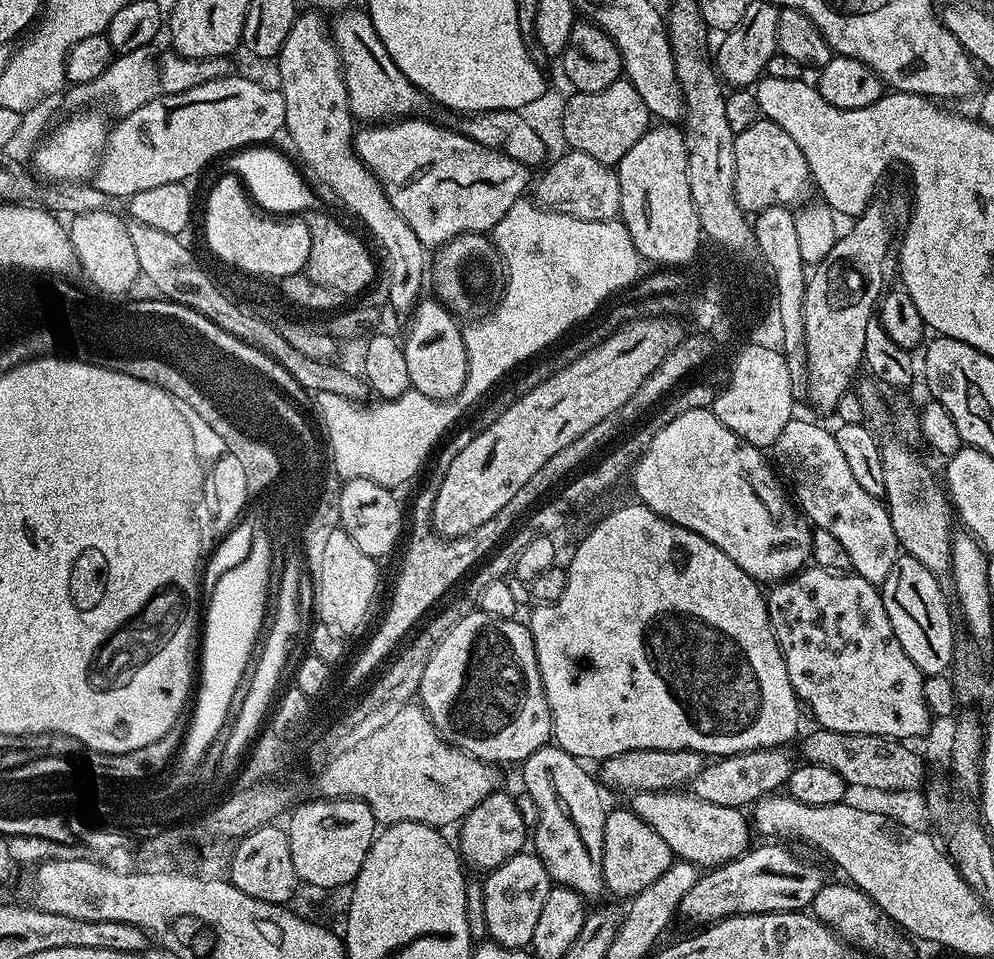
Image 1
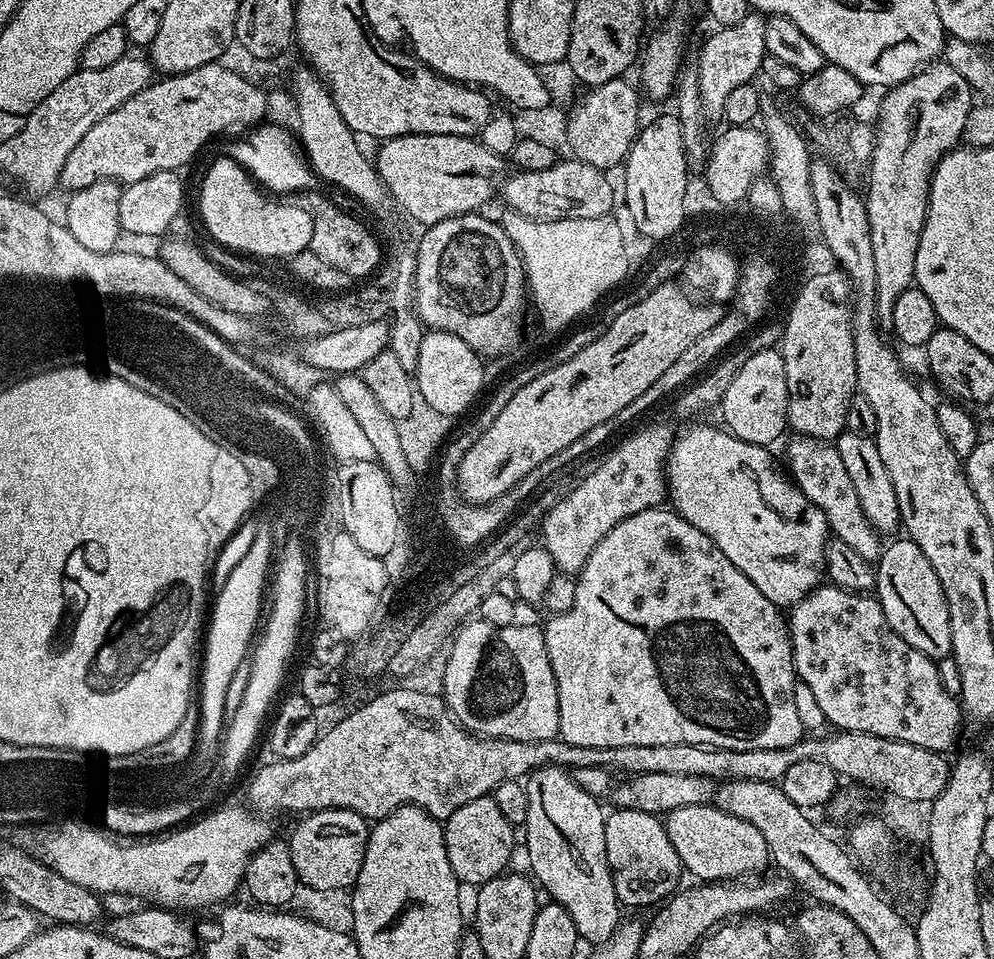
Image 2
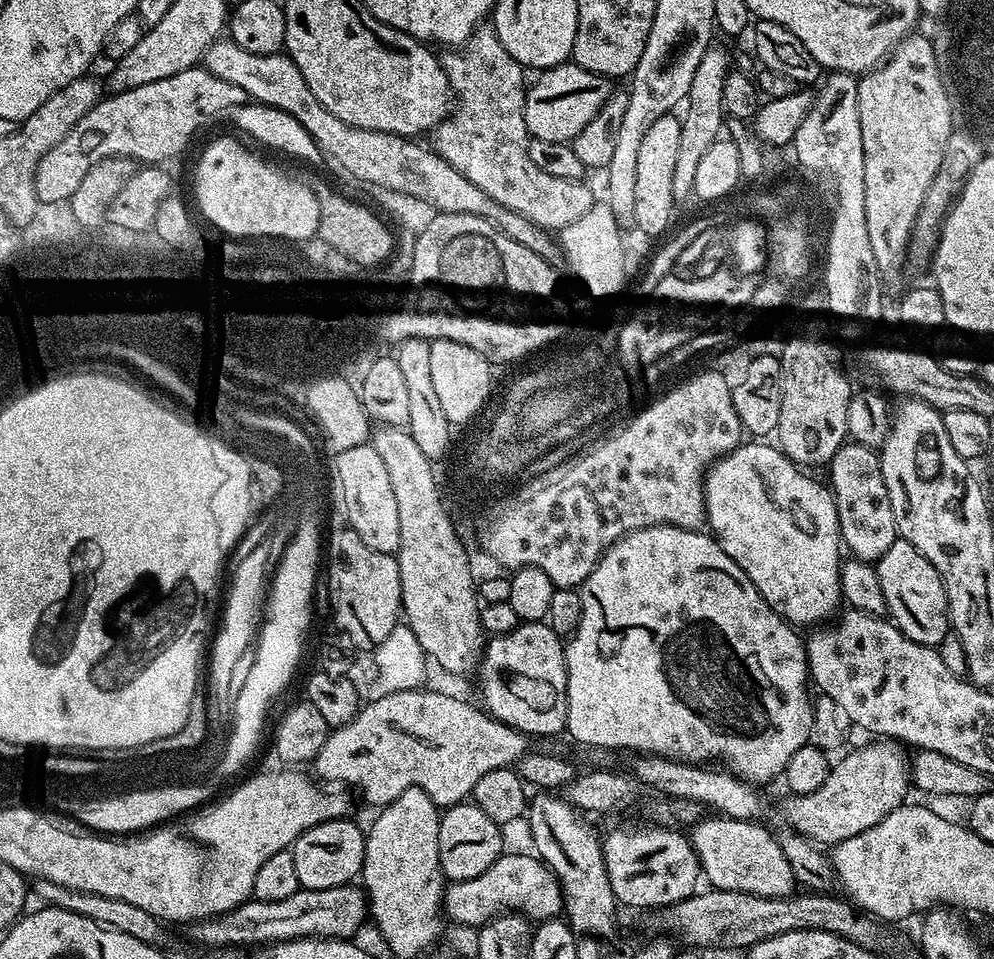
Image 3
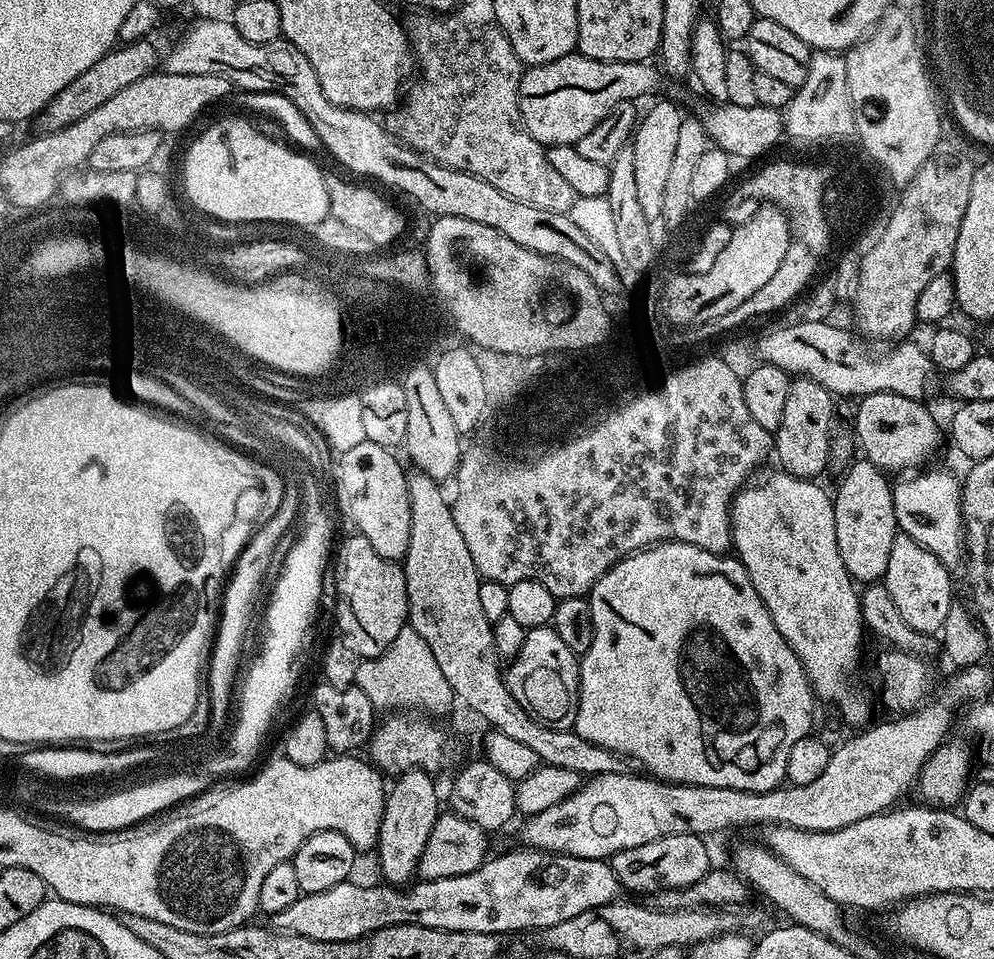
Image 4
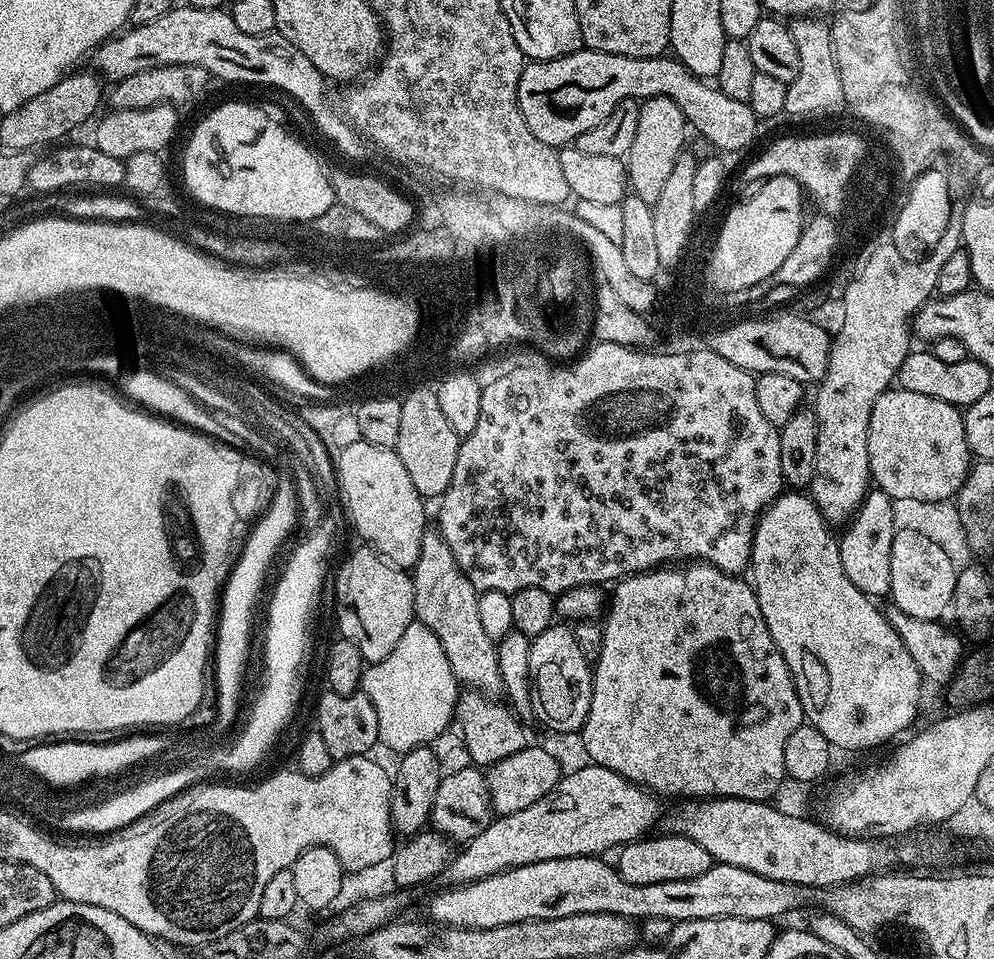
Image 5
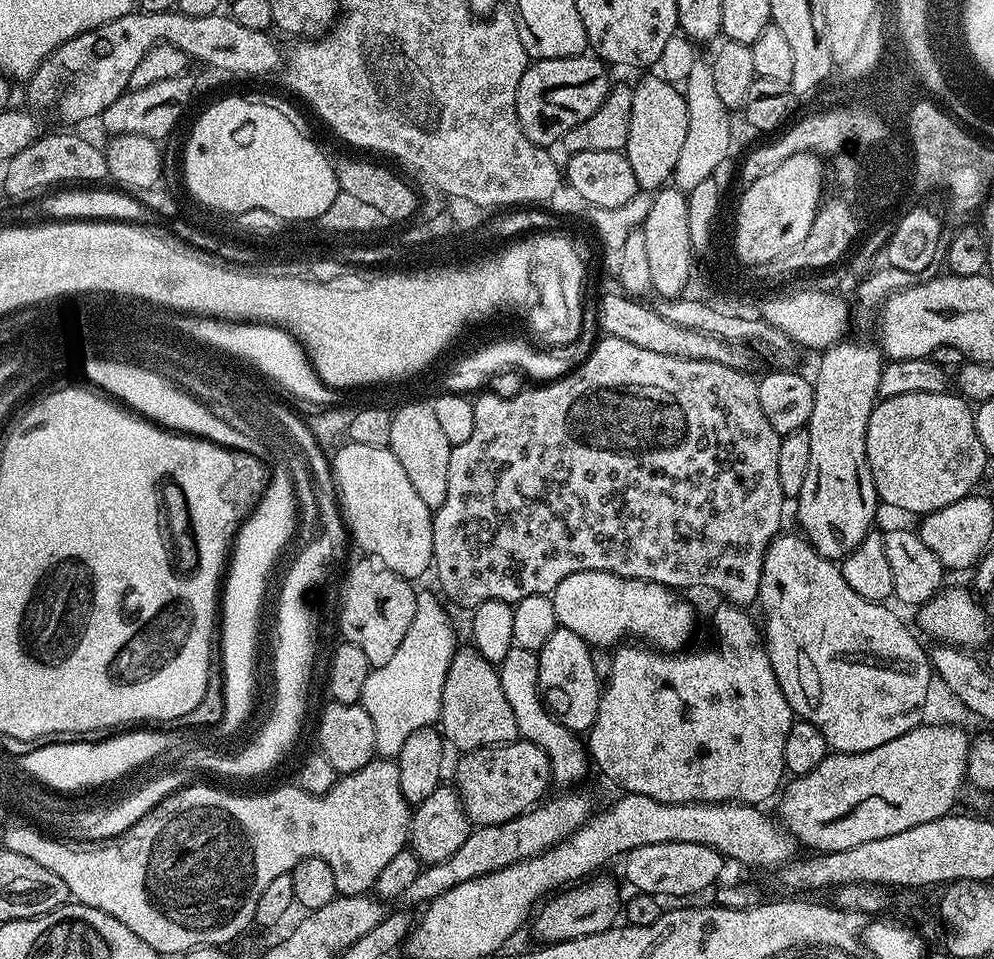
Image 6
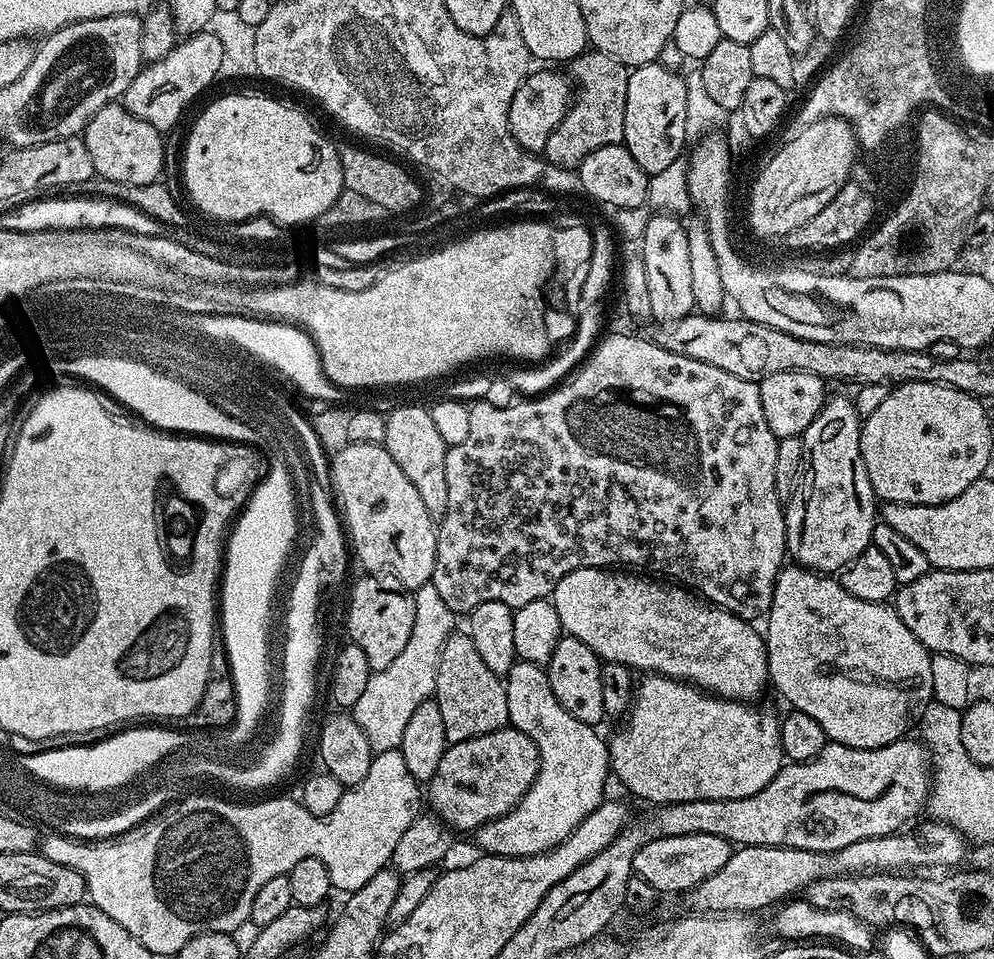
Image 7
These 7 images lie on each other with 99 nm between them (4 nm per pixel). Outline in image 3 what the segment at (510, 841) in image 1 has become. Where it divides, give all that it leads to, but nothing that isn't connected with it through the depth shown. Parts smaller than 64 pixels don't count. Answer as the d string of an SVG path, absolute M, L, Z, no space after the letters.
M461 802L443 809L438 826L438 854L448 882L478 878L505 851L504 840L500 837L501 825L496 824L474 802Z

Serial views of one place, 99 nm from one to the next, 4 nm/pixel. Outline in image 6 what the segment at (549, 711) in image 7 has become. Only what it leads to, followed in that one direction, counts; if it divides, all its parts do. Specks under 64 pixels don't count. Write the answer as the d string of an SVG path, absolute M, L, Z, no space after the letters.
M515 646L502 658L498 666L502 691L506 693L506 702L510 702L510 710L514 710L514 722L518 722L520 736L525 740L539 744L548 755L552 767L553 781L560 786L576 786L590 769L590 757L582 743L581 737L566 726L562 726L544 706L540 699L536 675L538 674L537 653Z

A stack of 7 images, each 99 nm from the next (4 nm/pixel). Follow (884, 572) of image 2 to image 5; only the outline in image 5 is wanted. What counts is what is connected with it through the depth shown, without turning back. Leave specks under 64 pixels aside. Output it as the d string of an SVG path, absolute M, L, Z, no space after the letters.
M896 530L894 546L890 546L890 600L898 610L910 614L910 618L940 620L943 612L947 613L951 609L956 575L949 555L933 539L926 538L925 535L913 530Z

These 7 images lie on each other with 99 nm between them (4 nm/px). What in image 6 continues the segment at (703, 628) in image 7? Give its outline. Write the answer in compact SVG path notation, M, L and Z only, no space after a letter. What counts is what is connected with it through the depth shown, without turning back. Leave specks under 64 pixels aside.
M586 570L578 574L570 574L558 582L558 586L550 594L554 614L559 627L566 630L574 630L578 638L585 640L589 646L602 649L611 649L619 645L623 636L637 636L637 641L651 646L657 650L663 650L669 654L679 653L689 647L688 639L696 628L696 612L688 600L683 600L681 593L675 588L667 588L665 584L639 580L638 578L626 579L618 574L599 572L598 570Z

